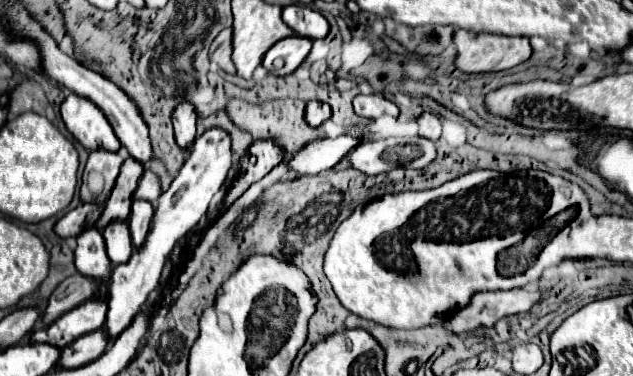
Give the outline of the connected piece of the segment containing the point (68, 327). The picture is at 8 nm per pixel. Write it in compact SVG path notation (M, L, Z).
M107 299L105 301L83 301L79 307L61 315L49 329L41 329L31 333L29 343L47 343L57 349L73 343L77 337L97 331L105 323Z

